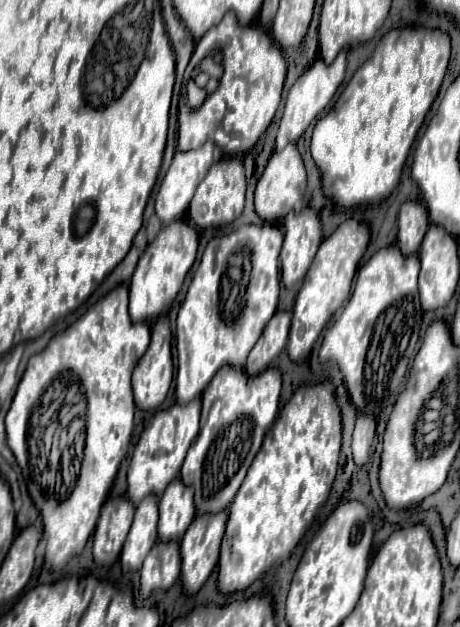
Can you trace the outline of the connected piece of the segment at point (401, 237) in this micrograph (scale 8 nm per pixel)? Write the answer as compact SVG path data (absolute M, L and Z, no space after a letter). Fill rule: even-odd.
M404 201L398 213L398 245L404 255L412 255L420 247L420 239L428 229L428 211L418 201Z

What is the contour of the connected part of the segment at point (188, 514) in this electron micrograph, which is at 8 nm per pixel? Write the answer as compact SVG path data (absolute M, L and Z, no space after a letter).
M176 477L160 497L160 521L158 521L158 539L172 541L180 539L188 529L188 523L194 519L194 491Z

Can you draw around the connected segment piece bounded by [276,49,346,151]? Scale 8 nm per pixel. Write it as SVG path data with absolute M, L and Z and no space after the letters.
M346 49L340 51L340 55L336 55L336 59L330 65L326 65L322 59L316 59L296 79L296 83L288 91L284 111L282 111L282 117L280 117L280 125L278 125L278 133L276 133L276 151L282 151L286 147L286 143L290 143L290 141L296 143L300 139L300 135L306 131L306 127L328 107L336 89L344 81L344 73L346 73Z

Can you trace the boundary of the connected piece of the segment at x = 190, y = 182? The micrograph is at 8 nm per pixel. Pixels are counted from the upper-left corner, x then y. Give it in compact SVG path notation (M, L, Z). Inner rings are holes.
M206 141L198 149L174 153L170 169L162 179L162 183L158 187L158 193L156 193L156 201L154 201L154 211L156 211L156 215L160 217L162 223L170 223L172 219L180 219L180 217L186 215L188 203L190 203L190 199L194 195L194 189L196 189L196 183L200 183L200 179L206 175L208 167L214 161L214 149L216 149L216 145L212 141Z

